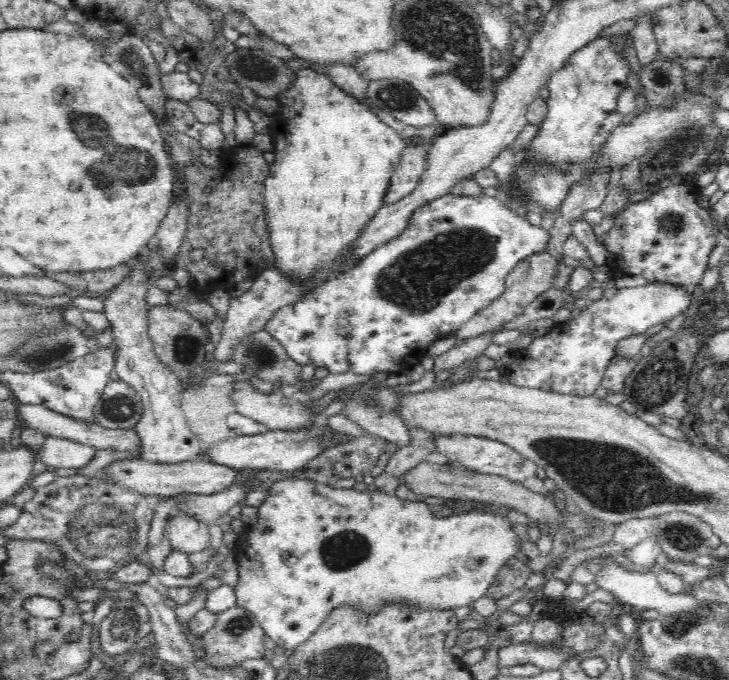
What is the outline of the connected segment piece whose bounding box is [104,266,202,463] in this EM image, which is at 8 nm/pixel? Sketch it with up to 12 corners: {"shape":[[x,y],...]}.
{"shape":[[141,266],[104,300],[116,372],[142,396],[140,457],[202,451],[183,377],[159,360]]}

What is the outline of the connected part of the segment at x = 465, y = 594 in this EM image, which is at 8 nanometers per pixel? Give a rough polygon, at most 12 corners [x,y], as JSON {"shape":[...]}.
{"shape":[[272,484],[235,606],[294,650],[337,606],[472,606],[498,512]]}

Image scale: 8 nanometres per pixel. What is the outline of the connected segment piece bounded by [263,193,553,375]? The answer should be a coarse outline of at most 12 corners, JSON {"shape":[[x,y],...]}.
{"shape":[[450,195],[263,328],[309,368],[395,374],[553,232]]}

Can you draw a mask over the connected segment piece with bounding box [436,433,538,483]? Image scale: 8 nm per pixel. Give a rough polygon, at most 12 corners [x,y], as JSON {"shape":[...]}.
{"shape":[[464,433],[439,435],[449,462],[517,483],[536,461],[510,445]]}

